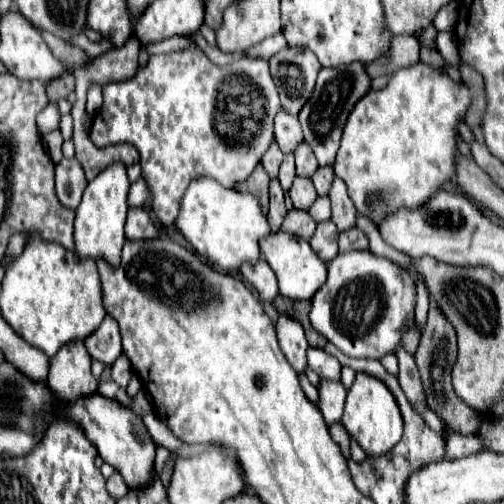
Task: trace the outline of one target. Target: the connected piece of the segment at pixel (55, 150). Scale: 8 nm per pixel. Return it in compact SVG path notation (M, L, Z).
M54 130L54 132L50 132L50 134L44 136L46 150L48 150L50 158L52 158L56 164L62 160L62 142L64 142L64 138L62 138L62 134L60 134L58 130Z

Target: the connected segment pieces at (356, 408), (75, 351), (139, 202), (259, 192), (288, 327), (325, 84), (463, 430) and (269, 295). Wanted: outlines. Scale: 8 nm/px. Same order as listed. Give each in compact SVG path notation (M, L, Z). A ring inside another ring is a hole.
M358 372L352 388L348 390L342 424L348 430L348 434L356 438L364 448L364 452L370 456L388 452L402 438L402 432L404 432L402 414L392 392L386 388L386 384L382 384L380 380L374 380L374 376L366 376L366 372Z
M82 340L78 344L66 344L58 350L58 356L50 358L48 384L58 400L76 400L78 396L94 394L98 382L90 372L92 358L86 352Z
M137 180L130 186L128 194L128 206L139 207L144 206L150 196L150 188L146 188L146 180Z
M258 164L258 168L250 174L248 180L236 184L236 190L256 194L260 198L260 204L262 204L264 212L268 212L268 182L270 182L270 178L266 176L266 170Z
M278 316L274 328L286 360L292 364L296 372L304 372L308 340L302 332L302 324L298 324L298 320L286 320L286 316Z
M354 62L354 64L342 66L342 68L322 68L320 70L316 88L314 88L310 100L304 104L302 112L298 114L302 130L304 130L304 140L312 146L320 166L334 162L348 114L354 108L354 104L368 90L370 90L370 76L366 72L366 64L362 64L362 62Z
M434 300L430 302L430 312L428 312L428 324L422 332L420 338L420 346L414 354L416 358L416 366L420 370L422 376L422 384L424 384L424 392L428 396L428 406L430 410L434 410L438 416L442 416L452 430L468 436L474 434L482 422L482 416L478 412L474 412L466 402L458 400L458 396L452 390L452 382L450 382L450 372L456 360L456 332L454 326L450 324L450 320L446 320L446 316L442 316L442 310L438 308L438 304L434 304Z
M258 260L256 264L242 264L240 266L242 276L256 288L258 296L264 302L272 302L278 294L278 280L274 276L274 270L266 264L266 260Z

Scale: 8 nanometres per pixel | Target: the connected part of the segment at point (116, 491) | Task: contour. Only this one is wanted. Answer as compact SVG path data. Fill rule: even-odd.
M114 472L108 480L106 480L106 486L108 486L108 492L114 496L114 498L122 498L126 492L128 492L128 486L122 478L120 472Z

